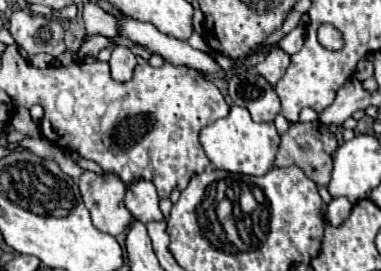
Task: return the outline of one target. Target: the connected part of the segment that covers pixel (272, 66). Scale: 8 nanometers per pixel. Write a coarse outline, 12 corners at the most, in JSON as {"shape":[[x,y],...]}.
{"shape":[[272,47],[256,71],[274,85],[284,75],[290,55]]}

